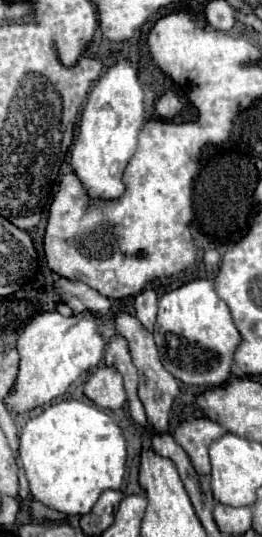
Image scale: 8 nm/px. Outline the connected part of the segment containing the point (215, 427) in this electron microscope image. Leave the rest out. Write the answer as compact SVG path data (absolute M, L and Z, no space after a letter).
M193 418L193 420L185 420L183 424L177 426L175 442L187 452L197 474L207 476L211 472L207 450L211 446L211 442L223 434L225 434L225 430L217 422L207 420L207 418Z

